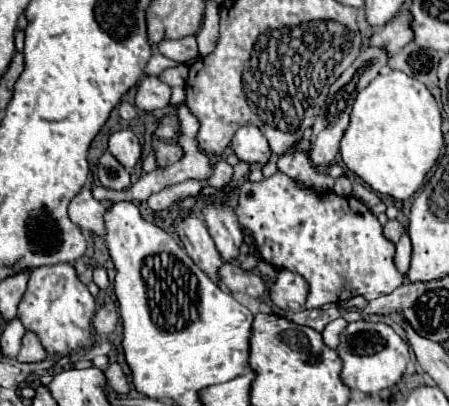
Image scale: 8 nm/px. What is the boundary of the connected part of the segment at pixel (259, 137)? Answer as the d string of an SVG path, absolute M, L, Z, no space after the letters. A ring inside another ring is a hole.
M244 125L236 131L236 135L232 137L232 149L234 149L234 155L246 163L266 165L272 157L272 151L264 133L254 125Z

